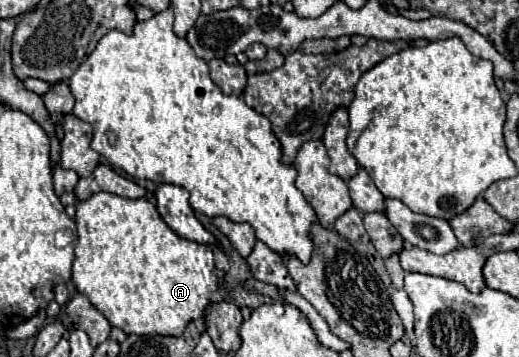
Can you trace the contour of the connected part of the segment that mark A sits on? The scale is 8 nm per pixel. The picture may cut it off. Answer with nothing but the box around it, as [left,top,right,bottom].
[73,192,217,336]

